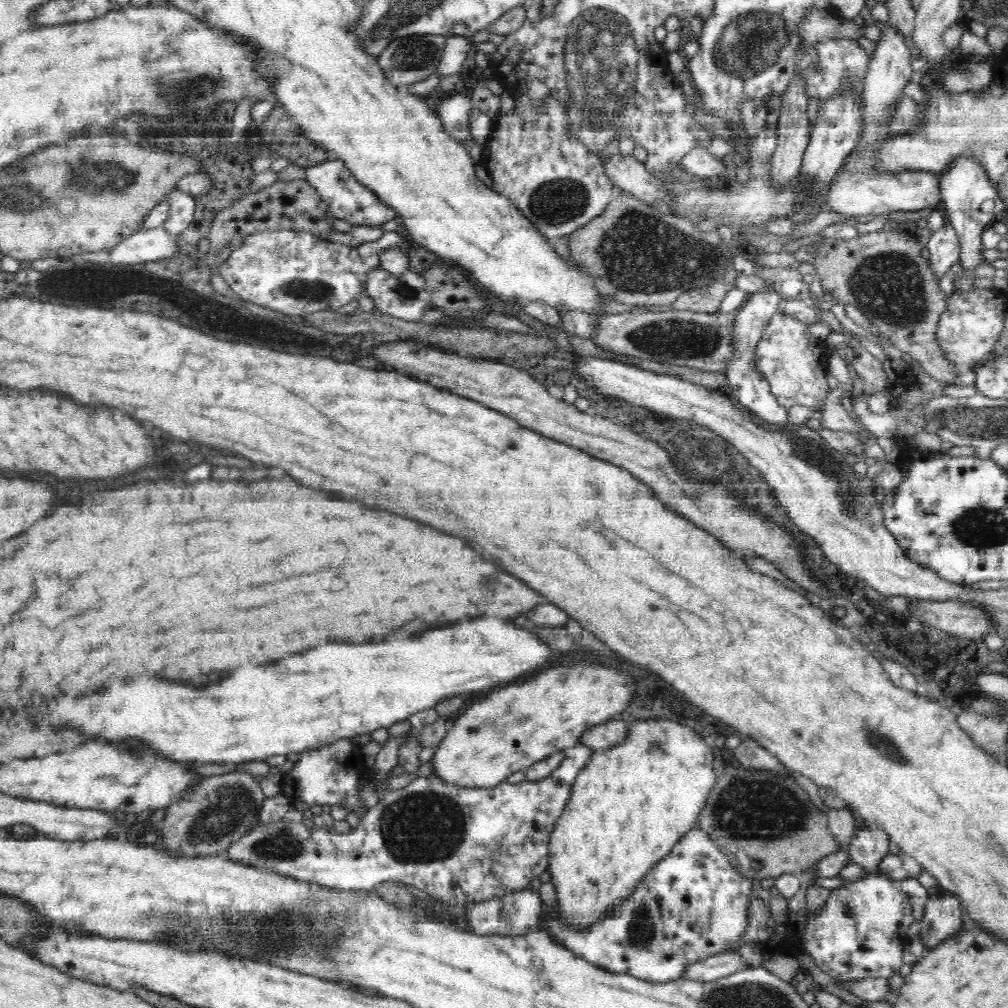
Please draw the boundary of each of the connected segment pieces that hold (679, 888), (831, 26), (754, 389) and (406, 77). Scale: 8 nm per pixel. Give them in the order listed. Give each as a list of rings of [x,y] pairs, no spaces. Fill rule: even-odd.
[[[695,825],[673,846],[668,856],[651,868],[644,886],[640,886],[636,894],[631,894],[628,902],[624,902],[624,906],[620,906],[620,910],[616,910],[608,922],[599,922],[589,932],[570,931],[558,921],[555,902],[548,907],[548,916],[557,942],[588,962],[612,973],[630,974],[644,981],[664,983],[682,979],[688,966],[718,955],[740,940],[748,922],[748,902],[755,891],[751,879],[736,872],[716,842]]]
[[[811,13],[800,24],[800,37],[802,49],[807,49],[814,43],[831,38],[846,37],[858,39],[863,36],[863,27],[852,19],[836,20],[830,13]]]
[[[767,282],[766,290],[754,292],[749,295],[747,301],[740,307],[736,318],[733,319],[731,327],[731,343],[733,348],[732,356],[725,362],[727,385],[732,389],[733,397],[742,406],[751,410],[760,422],[771,422],[774,426],[788,422],[788,409],[782,406],[772,394],[768,381],[763,377],[762,371],[755,366],[755,350],[758,342],[762,340],[764,329],[767,328],[771,318],[779,311],[779,302],[783,299],[772,284]]]
[[[438,34],[397,38],[378,56],[381,72],[384,73],[390,84],[404,90],[408,85],[420,82],[436,73],[435,70],[438,69],[439,62],[443,58],[444,42],[446,41],[446,37]]]

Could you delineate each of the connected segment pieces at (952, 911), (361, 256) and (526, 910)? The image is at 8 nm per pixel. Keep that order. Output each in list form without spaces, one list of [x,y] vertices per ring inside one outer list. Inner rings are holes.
[[[945,893],[941,897],[930,897],[924,910],[923,918],[920,920],[922,931],[919,936],[924,947],[929,950],[936,949],[945,940],[948,940],[958,928],[963,926],[961,910],[958,906],[960,900],[956,895]]]
[[[257,231],[244,237],[217,272],[229,284],[236,297],[272,308],[282,314],[308,314],[321,310],[339,312],[348,302],[357,300],[366,290],[370,270],[378,270],[380,253],[396,246],[406,256],[410,248],[399,231],[385,232],[380,240],[357,247],[318,238],[307,231]]]
[[[528,887],[516,893],[508,893],[504,897],[468,904],[466,921],[472,933],[514,936],[536,930],[542,914],[544,913],[542,913],[540,893]]]

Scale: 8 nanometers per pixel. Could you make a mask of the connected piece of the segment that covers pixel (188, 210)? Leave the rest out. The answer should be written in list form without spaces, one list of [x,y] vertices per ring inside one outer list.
[[[176,188],[167,194],[165,201],[170,203],[170,214],[162,223],[162,228],[168,230],[172,237],[178,238],[193,222],[196,201],[193,194],[179,192]]]

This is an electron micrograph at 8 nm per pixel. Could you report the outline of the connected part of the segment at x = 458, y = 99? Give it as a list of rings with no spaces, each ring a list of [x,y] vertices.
[[[454,94],[440,102],[438,114],[441,124],[444,124],[444,131],[451,134],[457,141],[470,140],[468,136],[468,115],[472,110],[472,101],[465,94]]]

